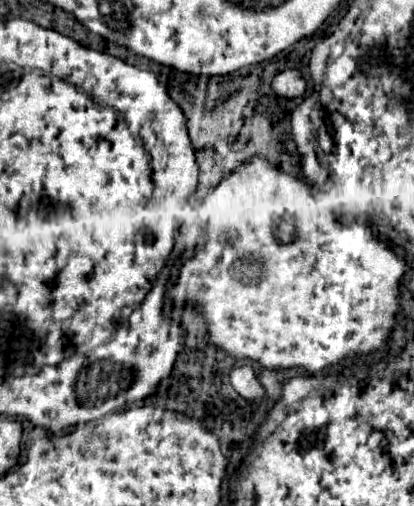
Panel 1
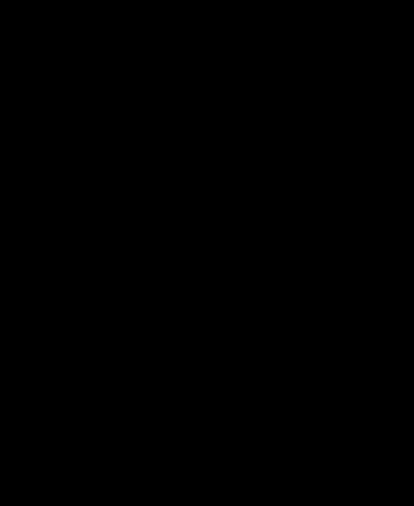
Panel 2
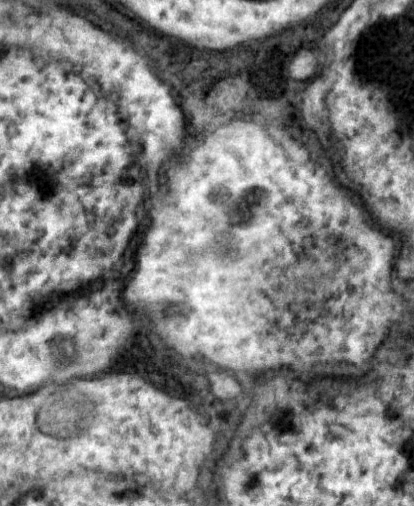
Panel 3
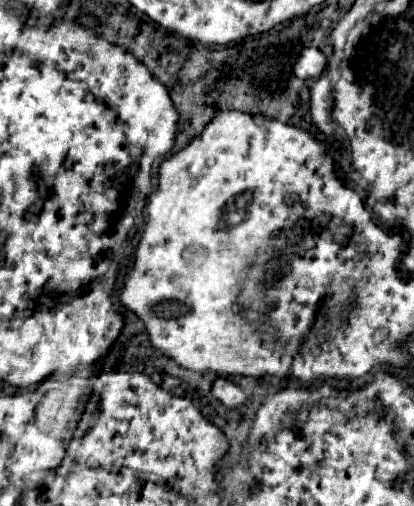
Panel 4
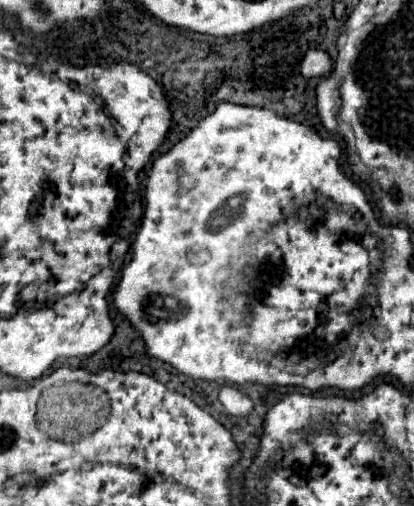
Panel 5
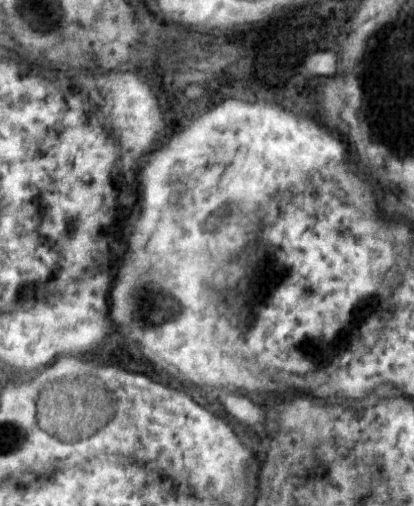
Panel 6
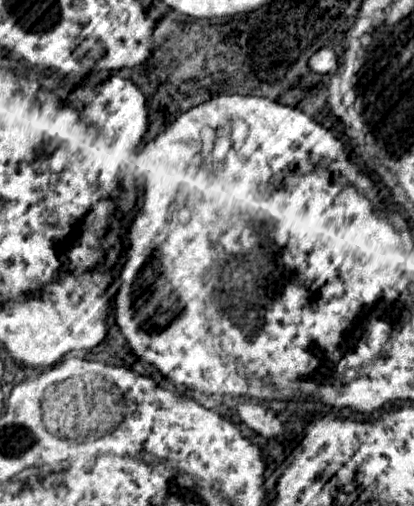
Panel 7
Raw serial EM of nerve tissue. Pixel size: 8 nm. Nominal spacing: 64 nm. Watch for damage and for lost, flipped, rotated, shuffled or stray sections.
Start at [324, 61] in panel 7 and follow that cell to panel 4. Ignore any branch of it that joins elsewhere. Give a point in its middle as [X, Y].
[311, 64]

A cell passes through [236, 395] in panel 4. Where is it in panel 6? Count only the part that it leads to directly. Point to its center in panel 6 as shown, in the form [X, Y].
[248, 412]

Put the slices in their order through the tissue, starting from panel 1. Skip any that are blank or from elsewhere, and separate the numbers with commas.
1, 3, 4, 5, 6, 7

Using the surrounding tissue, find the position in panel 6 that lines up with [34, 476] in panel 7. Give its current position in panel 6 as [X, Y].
[28, 473]

